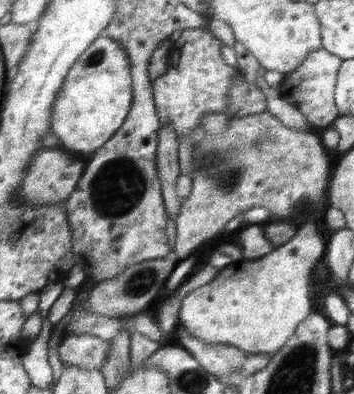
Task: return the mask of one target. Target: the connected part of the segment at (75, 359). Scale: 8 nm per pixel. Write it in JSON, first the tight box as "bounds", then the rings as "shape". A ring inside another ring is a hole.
{"bounds":[58,334,110,371],"shape":[[[67,334],[60,342],[58,353],[63,365],[73,365],[79,369],[97,369],[101,371],[103,362],[109,357],[110,340],[95,335]]]}

